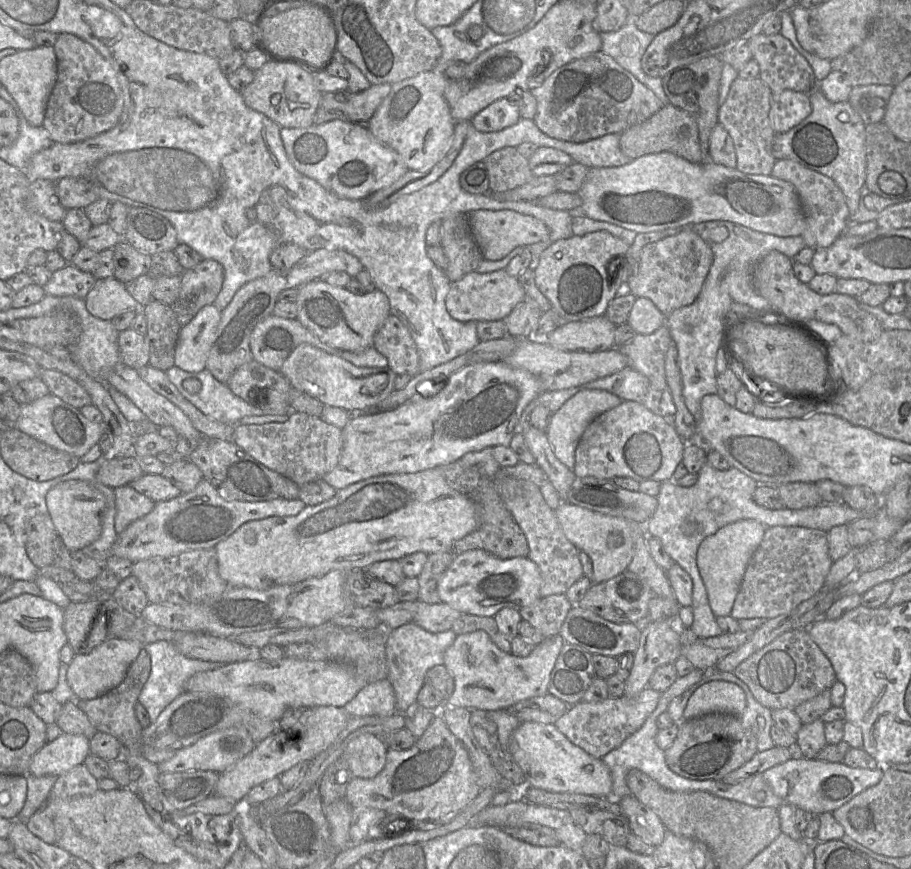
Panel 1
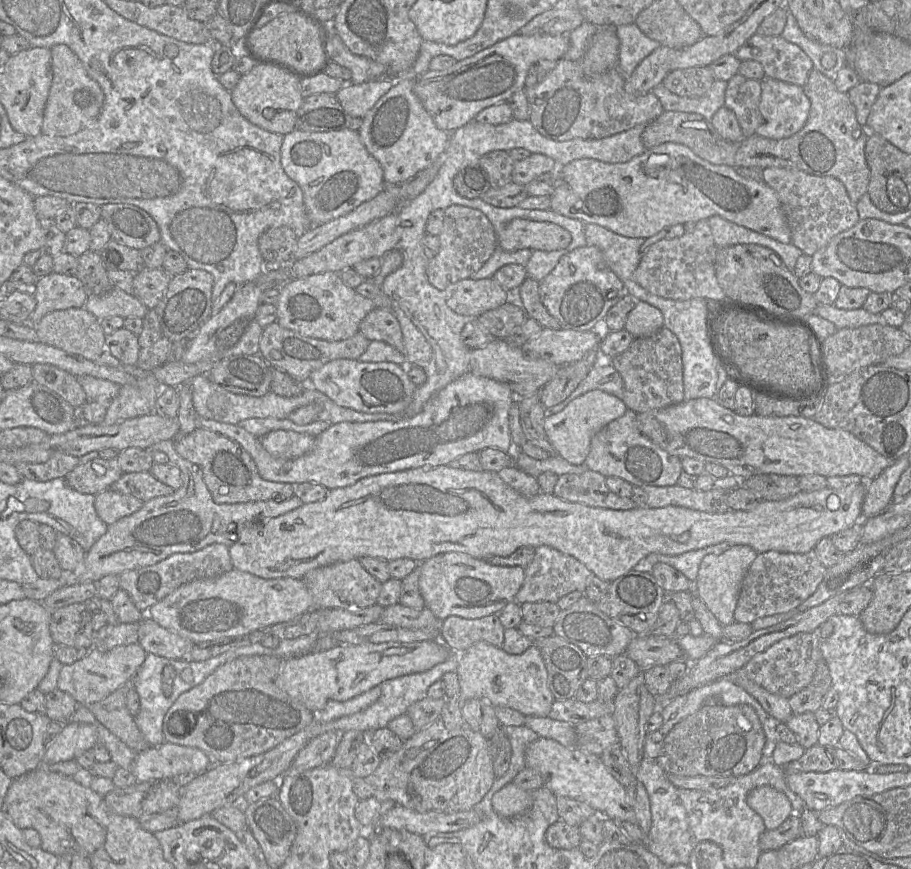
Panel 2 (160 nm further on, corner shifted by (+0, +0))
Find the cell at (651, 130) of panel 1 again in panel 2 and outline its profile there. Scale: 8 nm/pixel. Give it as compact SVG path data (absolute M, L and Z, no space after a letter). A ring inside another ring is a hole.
M813 68L802 88L810 100L809 116L803 128L788 138L770 139L755 134L738 142L730 142L723 139L710 120L700 114L664 111L647 124L641 139L646 149L667 142L683 144L715 165L758 167L762 170L787 167L811 175L834 177L844 184L851 202L856 204L867 192L869 184L869 167L865 157L869 131L857 121L855 107L848 94L838 91L833 80L820 71Z

